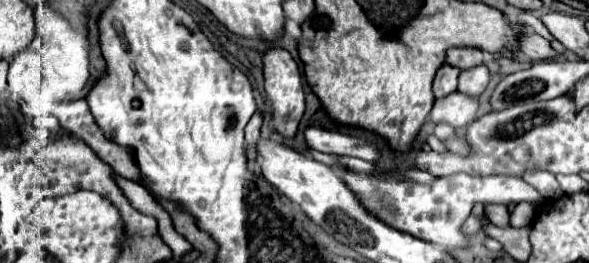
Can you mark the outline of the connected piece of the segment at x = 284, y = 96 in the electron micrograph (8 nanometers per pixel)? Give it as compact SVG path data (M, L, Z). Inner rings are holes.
M273 47L263 55L263 77L265 77L265 93L273 103L273 121L275 129L285 135L293 137L297 133L297 125L305 113L305 95L301 85L301 73L287 49Z

